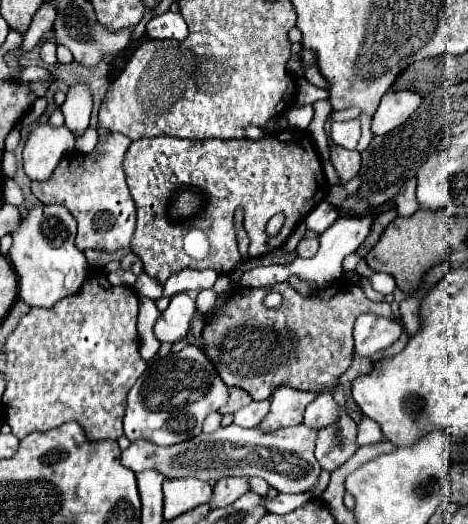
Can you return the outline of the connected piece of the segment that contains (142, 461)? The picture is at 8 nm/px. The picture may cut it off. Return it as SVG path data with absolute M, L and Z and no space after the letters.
M230 424L212 434L198 434L192 440L166 448L146 440L136 440L122 452L120 462L132 472L156 470L166 478L192 476L204 482L216 482L226 476L260 476L278 492L302 494L318 484L322 470L314 458L314 440L316 430L304 424L280 428L270 434L262 434L256 428L240 428Z

